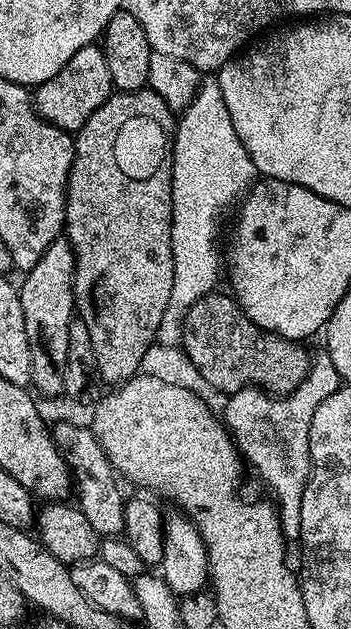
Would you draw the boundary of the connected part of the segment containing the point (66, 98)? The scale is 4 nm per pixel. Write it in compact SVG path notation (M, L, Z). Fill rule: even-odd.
M92 43L83 46L83 50L79 50L75 58L71 58L71 62L67 62L67 66L55 74L55 78L47 78L47 82L36 85L35 107L47 122L59 126L65 132L76 134L87 118L91 118L91 114L95 114L95 110L99 110L99 106L103 106L103 102L107 102L114 92L104 47Z

